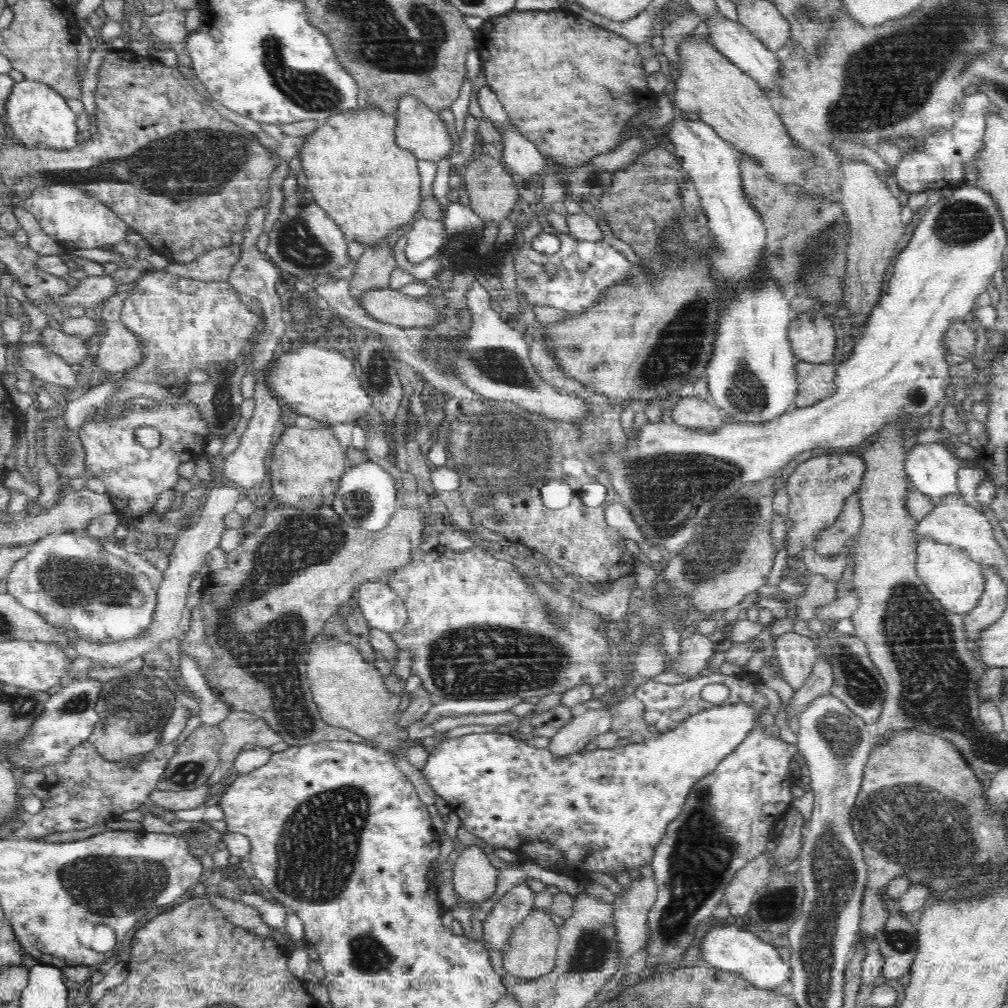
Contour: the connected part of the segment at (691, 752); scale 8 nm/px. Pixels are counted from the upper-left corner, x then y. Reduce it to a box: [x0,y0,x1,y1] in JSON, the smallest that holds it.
[422,703,756,879]

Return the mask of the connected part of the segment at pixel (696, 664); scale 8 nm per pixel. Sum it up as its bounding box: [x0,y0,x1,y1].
[670,631,715,678]

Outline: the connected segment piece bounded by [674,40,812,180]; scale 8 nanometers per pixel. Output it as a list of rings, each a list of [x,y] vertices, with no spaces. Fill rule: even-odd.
[[[686,40],[680,44],[680,56],[684,70],[675,82],[674,104],[678,110],[695,112],[738,152],[756,156],[755,160],[768,168],[768,176],[776,176],[776,180],[800,180],[800,168],[808,168],[812,156],[808,156],[808,160],[800,156],[800,148],[796,148],[788,132],[784,132],[780,115],[772,110],[770,100],[762,94],[759,84],[732,64],[731,59],[720,54],[716,47],[710,46],[710,41],[706,44],[704,40]]]

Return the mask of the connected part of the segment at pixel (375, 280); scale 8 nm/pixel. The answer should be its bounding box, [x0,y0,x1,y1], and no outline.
[350,234,396,299]

